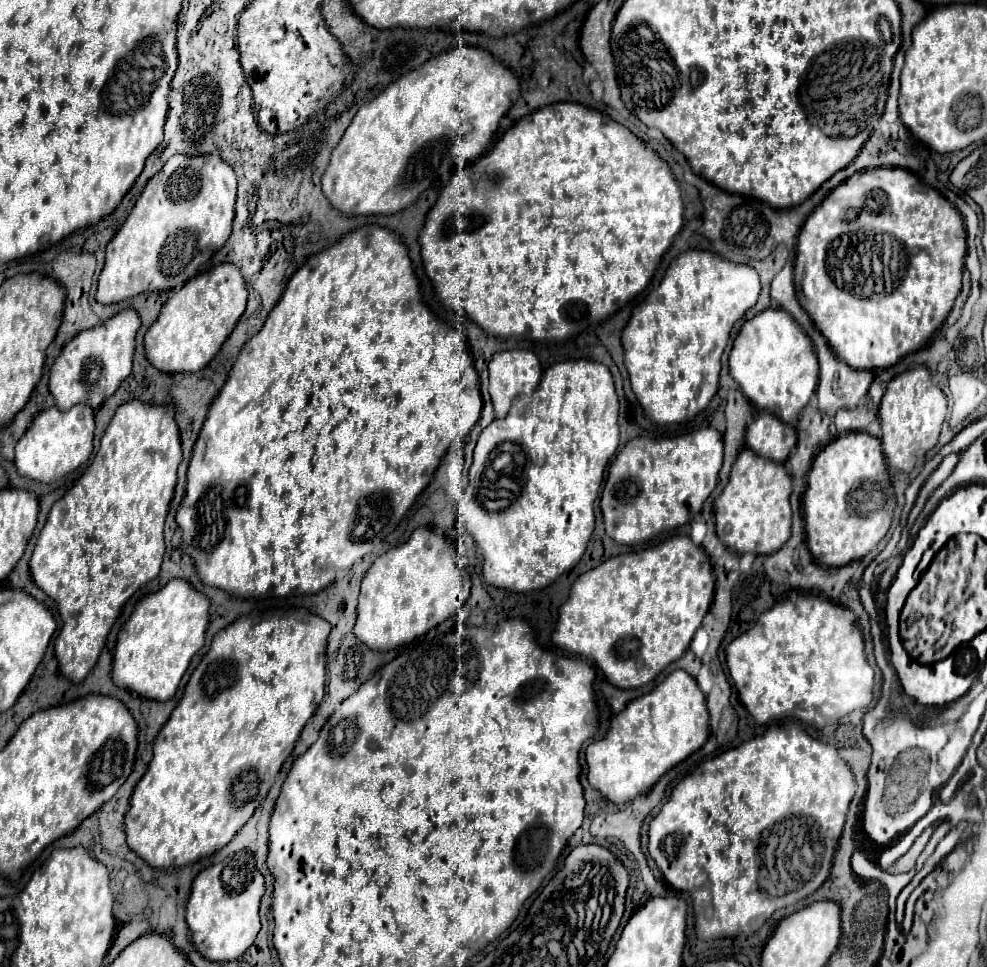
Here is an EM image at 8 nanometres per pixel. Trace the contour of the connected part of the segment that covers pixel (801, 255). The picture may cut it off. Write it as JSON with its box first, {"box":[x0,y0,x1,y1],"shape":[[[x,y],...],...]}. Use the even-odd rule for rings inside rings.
{"box":[794,168,966,370],"shape":[[[872,168],[858,172],[836,186],[808,216],[796,246],[794,288],[800,306],[808,312],[830,348],[856,370],[884,370],[908,352],[928,344],[932,334],[950,314],[960,292],[966,228],[960,212],[932,186],[904,168]],[[882,232],[892,240],[894,280],[900,284],[886,296],[860,298],[840,286],[828,274],[828,244],[842,234]]]}

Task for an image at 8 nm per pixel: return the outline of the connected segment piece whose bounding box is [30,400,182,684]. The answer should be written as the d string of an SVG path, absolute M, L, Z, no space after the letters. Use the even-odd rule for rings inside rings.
M130 400L122 404L110 420L92 464L48 514L30 558L30 574L36 586L58 606L62 628L54 642L54 654L60 672L70 682L78 684L88 676L124 602L160 572L164 556L164 520L174 496L180 460L182 450L174 410L170 406L150 406Z

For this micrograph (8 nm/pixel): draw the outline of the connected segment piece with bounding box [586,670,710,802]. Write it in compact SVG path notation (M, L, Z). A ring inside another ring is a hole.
M674 670L650 694L628 702L628 706L610 720L610 730L602 740L588 744L588 782L610 802L628 802L648 792L660 776L708 740L708 720L706 696L700 692L696 680L684 670Z

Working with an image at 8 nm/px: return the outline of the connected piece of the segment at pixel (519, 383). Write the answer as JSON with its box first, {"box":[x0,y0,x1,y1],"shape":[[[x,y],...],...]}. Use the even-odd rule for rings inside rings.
{"box":[488,350,540,418],"shape":[[[506,350],[492,356],[488,364],[488,392],[494,402],[496,418],[504,418],[514,398],[522,392],[530,394],[540,384],[540,360],[530,350]]]}

